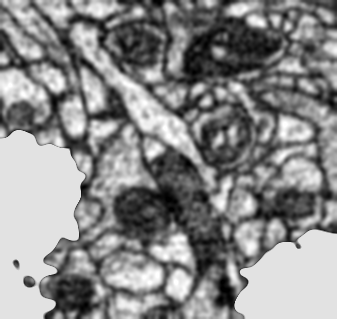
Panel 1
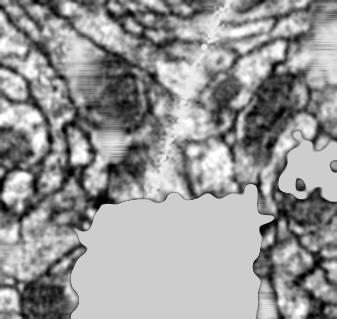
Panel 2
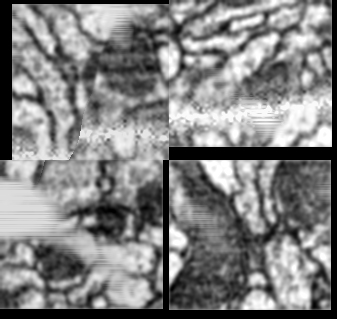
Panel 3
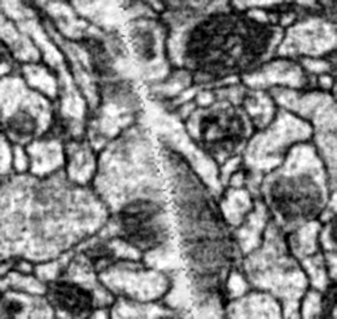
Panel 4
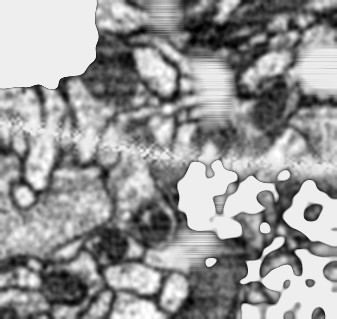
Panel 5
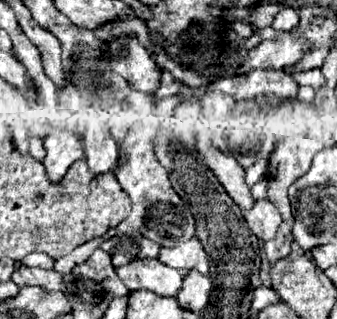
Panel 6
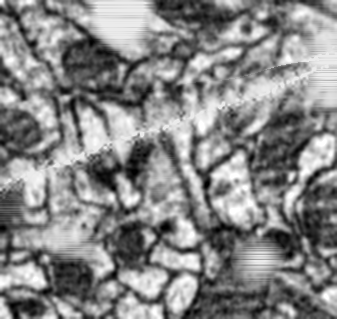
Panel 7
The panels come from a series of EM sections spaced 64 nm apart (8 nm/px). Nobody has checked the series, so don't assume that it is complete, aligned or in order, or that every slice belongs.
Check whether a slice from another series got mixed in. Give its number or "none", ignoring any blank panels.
none

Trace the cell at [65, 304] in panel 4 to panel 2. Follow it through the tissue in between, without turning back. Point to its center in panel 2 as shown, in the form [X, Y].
[50, 302]

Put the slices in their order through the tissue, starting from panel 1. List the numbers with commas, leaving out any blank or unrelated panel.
1, 4, 6, 5, 3, 2, 7

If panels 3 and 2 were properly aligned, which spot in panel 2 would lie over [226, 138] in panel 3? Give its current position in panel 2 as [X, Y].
[224, 146]

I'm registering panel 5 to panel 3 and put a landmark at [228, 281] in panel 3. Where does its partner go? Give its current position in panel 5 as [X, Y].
[230, 305]

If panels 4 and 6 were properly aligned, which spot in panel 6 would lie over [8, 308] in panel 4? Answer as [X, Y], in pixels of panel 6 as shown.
[27, 302]

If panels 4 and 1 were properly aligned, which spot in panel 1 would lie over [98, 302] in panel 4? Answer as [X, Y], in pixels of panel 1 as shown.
[95, 295]

